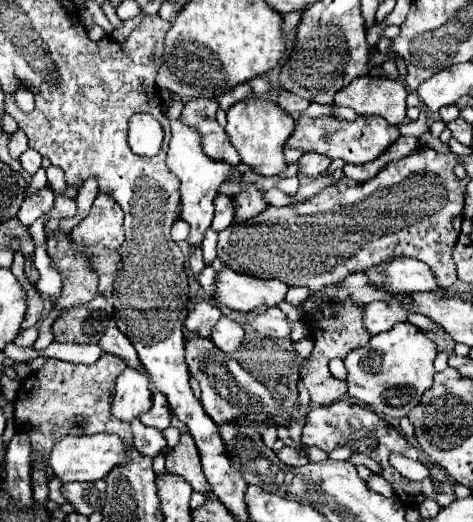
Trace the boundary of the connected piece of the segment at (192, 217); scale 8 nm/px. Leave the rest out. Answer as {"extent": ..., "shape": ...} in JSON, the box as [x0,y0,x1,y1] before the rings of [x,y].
{"extent":[166,120,232,246],"shape":[[[170,120],[170,144],[168,144],[168,154],[166,154],[166,164],[174,176],[180,180],[180,206],[182,214],[180,218],[190,224],[190,246],[200,246],[204,232],[212,224],[214,216],[214,198],[218,194],[218,188],[224,184],[224,180],[232,174],[232,166],[222,162],[222,160],[212,160],[204,154],[200,146],[200,134],[192,126],[184,126],[180,120]]]}

